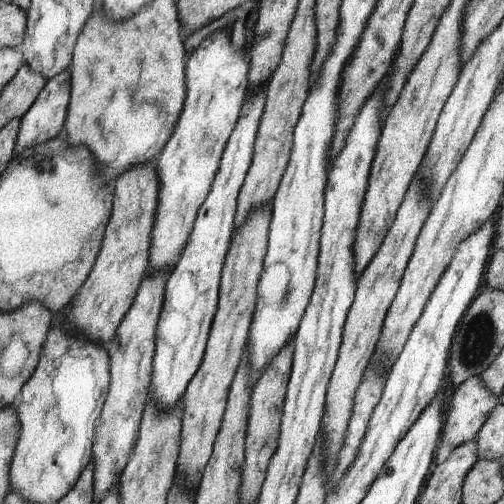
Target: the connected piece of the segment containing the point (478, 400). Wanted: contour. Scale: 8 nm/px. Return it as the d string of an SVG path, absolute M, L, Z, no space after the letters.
M472 376L452 394L440 441L456 448L474 440L498 404L500 396L494 396L482 384L482 376Z

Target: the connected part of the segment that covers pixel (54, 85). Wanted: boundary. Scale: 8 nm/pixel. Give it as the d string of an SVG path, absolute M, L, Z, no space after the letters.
M70 68L48 79L30 110L20 119L15 154L63 135L70 92Z

